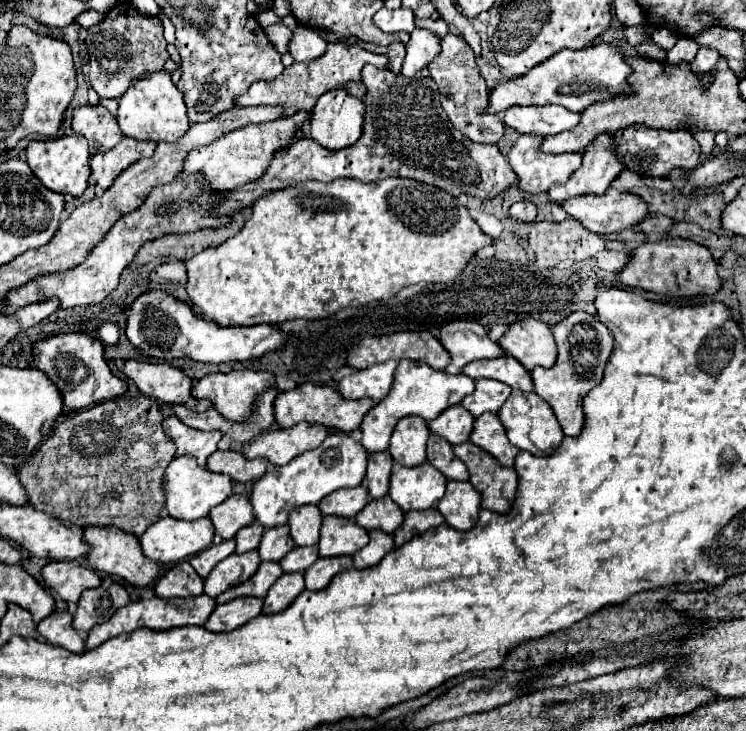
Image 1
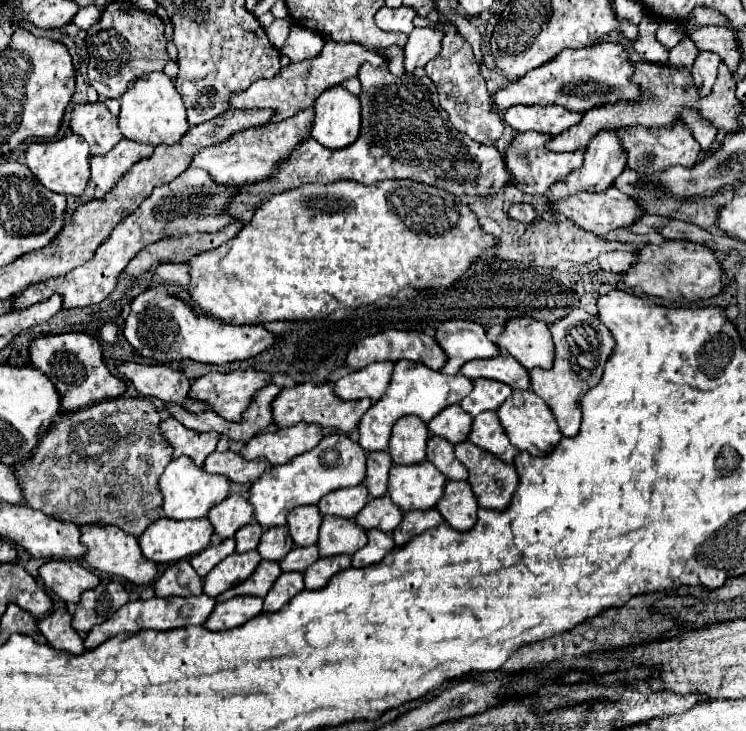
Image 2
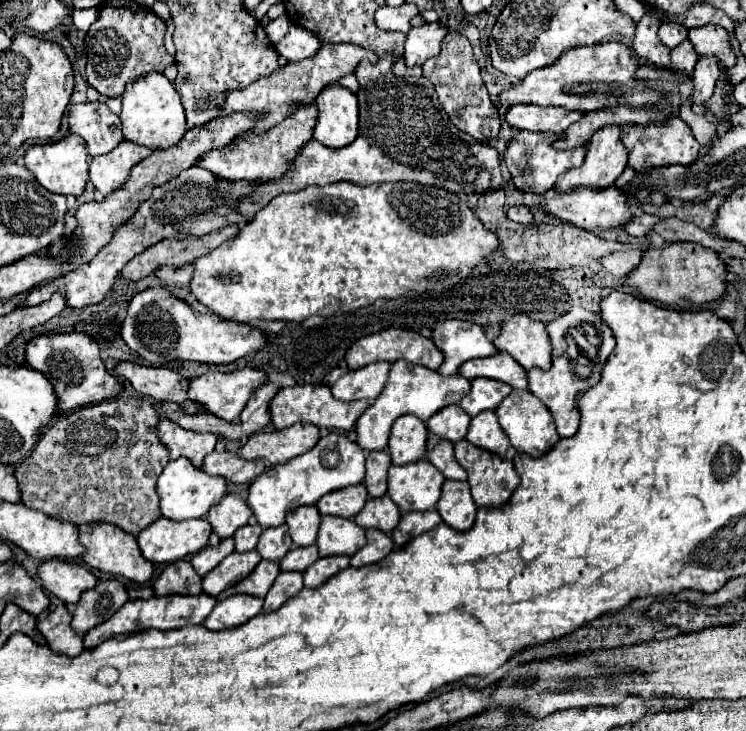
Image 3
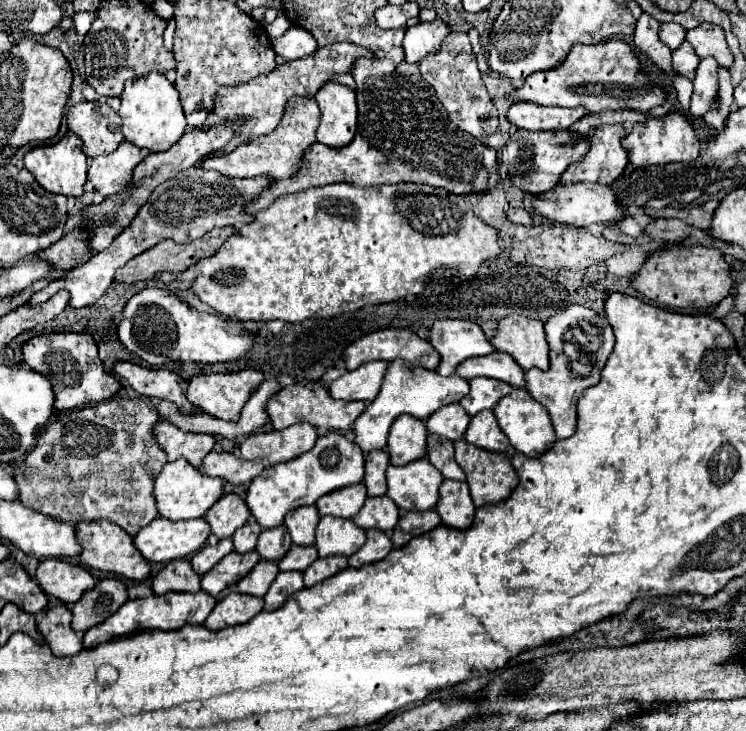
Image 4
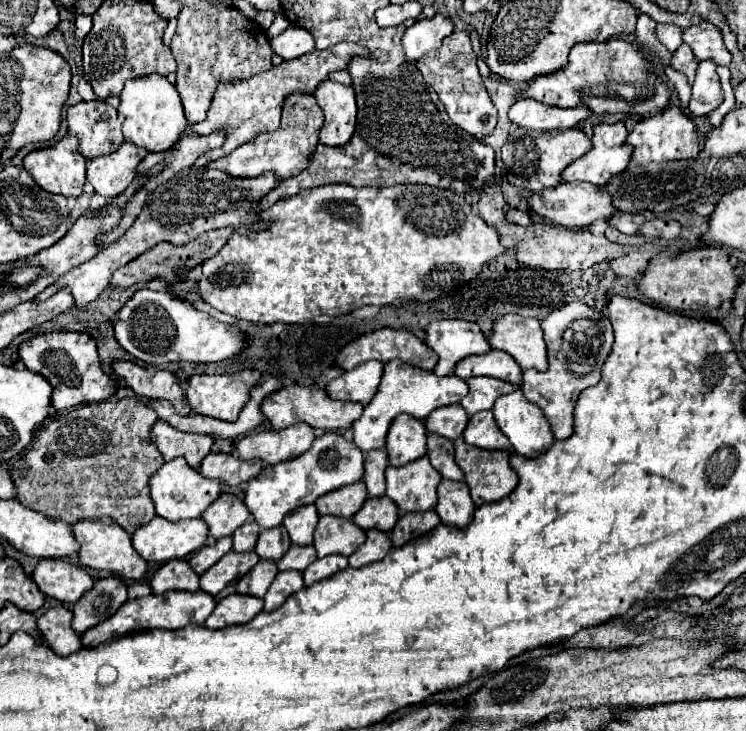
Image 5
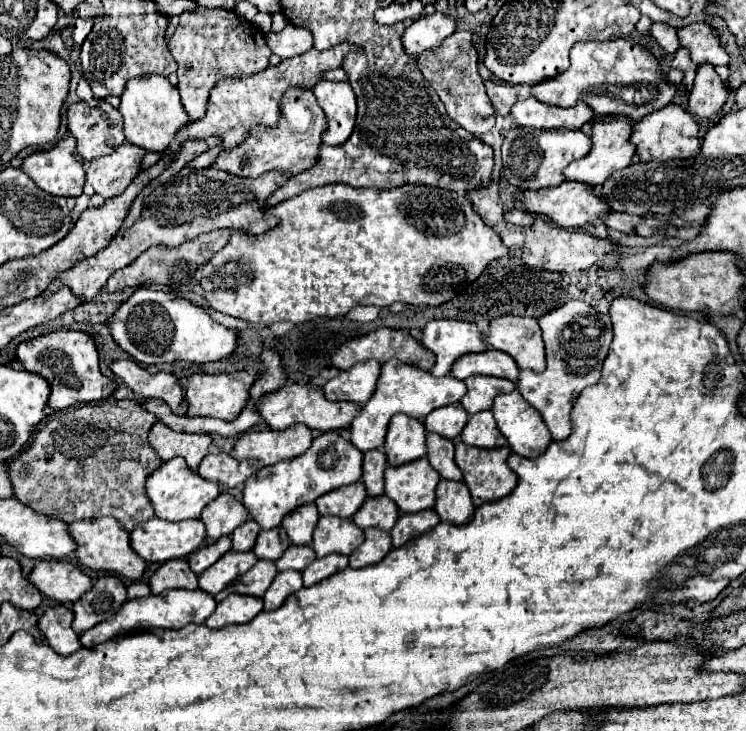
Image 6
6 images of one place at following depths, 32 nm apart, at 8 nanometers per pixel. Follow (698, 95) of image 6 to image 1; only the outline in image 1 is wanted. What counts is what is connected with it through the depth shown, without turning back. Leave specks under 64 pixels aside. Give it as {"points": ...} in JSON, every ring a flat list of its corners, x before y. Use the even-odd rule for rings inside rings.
{"points":[[700,48,698,54,696,54,696,58,692,60,690,68,696,74,706,74,706,72,710,72,714,68,714,64,716,64,718,58,720,58,720,54,716,54,714,48]]}

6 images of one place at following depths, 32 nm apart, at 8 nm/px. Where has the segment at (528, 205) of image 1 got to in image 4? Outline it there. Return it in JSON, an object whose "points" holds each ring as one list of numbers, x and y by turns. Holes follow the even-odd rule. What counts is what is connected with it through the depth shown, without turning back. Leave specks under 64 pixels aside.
{"points":[[510,208,508,210,508,220,516,222,516,224,524,224,524,226,532,224,532,216,526,208]]}

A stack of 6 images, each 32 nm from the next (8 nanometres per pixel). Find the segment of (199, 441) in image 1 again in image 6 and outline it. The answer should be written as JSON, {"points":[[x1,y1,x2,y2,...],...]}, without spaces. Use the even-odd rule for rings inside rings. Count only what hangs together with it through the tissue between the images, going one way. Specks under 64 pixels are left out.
{"points":[[156,422,150,430,148,442,156,448,162,460,170,460,174,456,182,456,188,468,198,470,198,464,208,454,208,446,212,438,208,434,184,434,168,428,166,424]]}

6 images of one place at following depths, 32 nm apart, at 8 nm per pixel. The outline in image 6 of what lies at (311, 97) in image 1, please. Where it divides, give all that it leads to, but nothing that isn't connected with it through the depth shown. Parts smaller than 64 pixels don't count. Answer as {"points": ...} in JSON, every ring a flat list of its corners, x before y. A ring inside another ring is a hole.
{"points":[[336,44,324,52,318,52,316,48,312,48,310,52,302,54,302,56,294,56,288,60,282,60,278,66,270,66,264,72,252,74,252,76,244,76,244,78,236,78,236,80,220,80,212,92,210,92,210,100,208,100,208,110,206,116,198,122,190,122,186,124,176,140,172,142,172,146,168,148,168,152,178,152,180,144,188,138,208,138,208,136,220,136,224,140,224,144,206,150,204,154,200,154,190,166,192,168,208,168,222,150,230,150,236,148,236,144,242,144,242,140,246,140,250,136,252,126,276,126,280,120,280,100,284,96,284,92,288,88,304,88,310,90,316,86,316,82,320,78,324,78,324,72,328,70,336,70,342,68,344,58,348,52,362,52,360,46,356,44]]}

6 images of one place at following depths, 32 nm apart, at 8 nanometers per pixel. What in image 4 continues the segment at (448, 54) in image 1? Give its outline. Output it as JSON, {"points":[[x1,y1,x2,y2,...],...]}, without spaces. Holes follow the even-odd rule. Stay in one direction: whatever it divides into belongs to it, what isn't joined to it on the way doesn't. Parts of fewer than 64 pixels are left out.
{"points":[[450,32,442,42,440,52,426,56,418,66,420,66,422,78,428,84,432,84,432,88,436,90,438,100,444,104,450,120,460,130,476,136,478,140,484,140,484,138,496,134,498,110,488,96,486,86,480,76,480,70,476,66,476,56,474,56,470,40,464,32]]}

